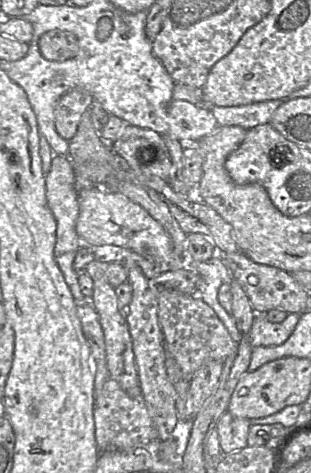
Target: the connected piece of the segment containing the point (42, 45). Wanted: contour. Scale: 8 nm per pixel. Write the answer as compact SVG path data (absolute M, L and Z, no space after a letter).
M58 29L42 34L38 40L38 47L44 58L57 62L75 57L79 50L76 35Z

